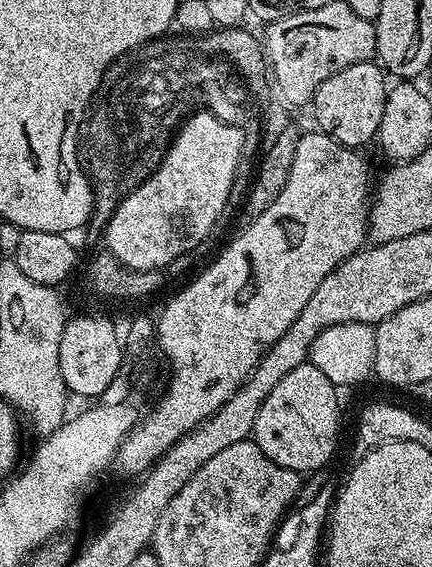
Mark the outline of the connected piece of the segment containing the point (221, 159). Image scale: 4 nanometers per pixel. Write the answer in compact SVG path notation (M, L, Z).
M208 112L192 113L174 135L162 164L146 176L111 217L105 235L109 253L130 270L165 270L169 263L177 260L177 256L197 248L197 244L209 236L209 228L213 228L217 216L221 216L221 208L225 208L229 200L229 188L237 172L242 147L243 131L239 126L222 122Z

